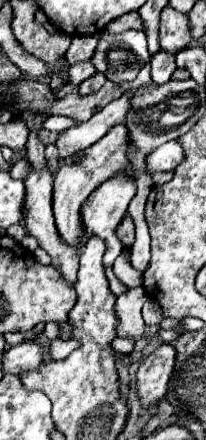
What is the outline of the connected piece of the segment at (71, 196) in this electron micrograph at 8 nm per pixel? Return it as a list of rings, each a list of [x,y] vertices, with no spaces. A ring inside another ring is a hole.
[[[117,124],[113,126],[99,142],[95,142],[93,146],[89,146],[85,150],[85,158],[77,164],[63,164],[55,176],[53,182],[53,216],[55,216],[55,226],[57,232],[61,236],[61,240],[73,248],[81,248],[81,238],[85,234],[83,228],[83,220],[81,220],[81,206],[87,200],[87,196],[101,184],[105,182],[109,176],[115,176],[117,172],[121,172],[123,168],[129,166],[129,152],[131,152],[131,144],[129,144],[129,134],[125,130],[125,124]]]

